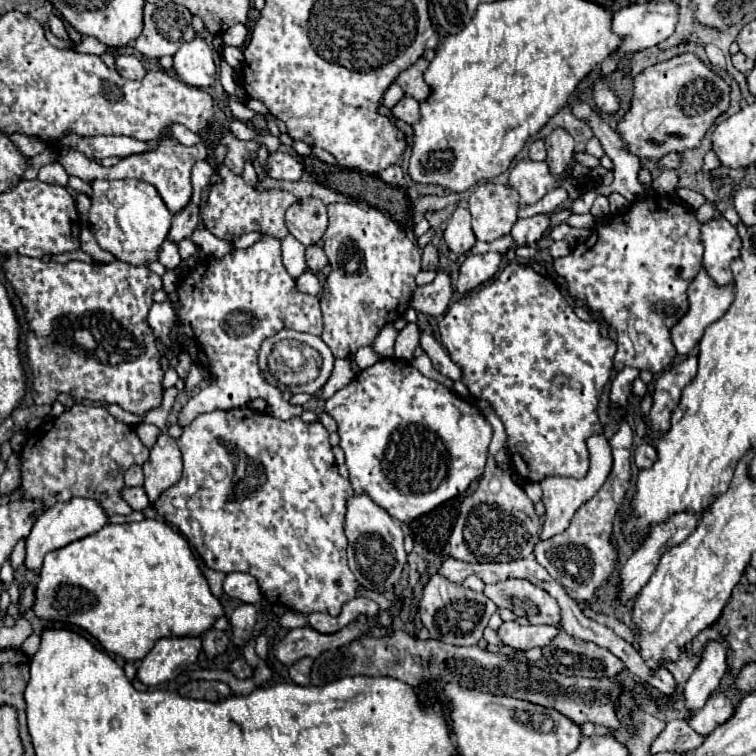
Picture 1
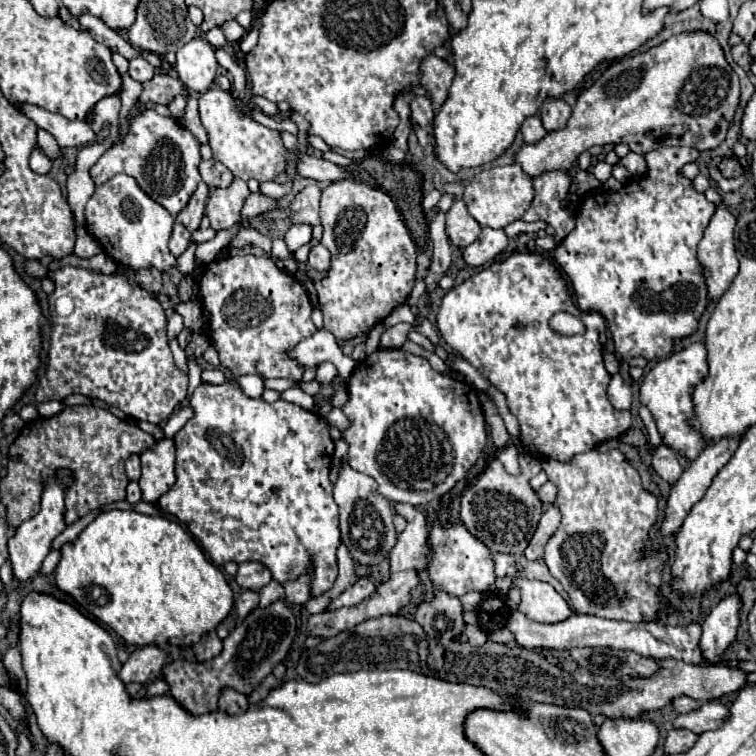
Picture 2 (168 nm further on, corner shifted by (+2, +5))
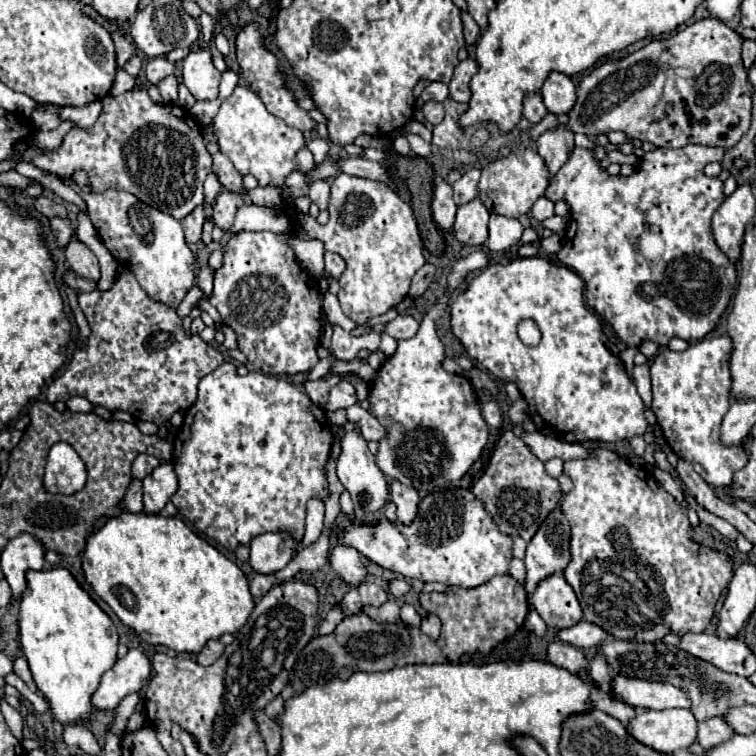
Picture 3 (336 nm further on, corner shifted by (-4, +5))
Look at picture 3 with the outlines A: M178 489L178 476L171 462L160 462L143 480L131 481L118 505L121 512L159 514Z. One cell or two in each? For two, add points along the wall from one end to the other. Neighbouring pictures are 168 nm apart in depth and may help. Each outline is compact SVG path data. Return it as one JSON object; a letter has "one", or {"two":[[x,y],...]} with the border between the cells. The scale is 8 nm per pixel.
{"A":{"two":[[142,480],[142,496],[143,511]]}}

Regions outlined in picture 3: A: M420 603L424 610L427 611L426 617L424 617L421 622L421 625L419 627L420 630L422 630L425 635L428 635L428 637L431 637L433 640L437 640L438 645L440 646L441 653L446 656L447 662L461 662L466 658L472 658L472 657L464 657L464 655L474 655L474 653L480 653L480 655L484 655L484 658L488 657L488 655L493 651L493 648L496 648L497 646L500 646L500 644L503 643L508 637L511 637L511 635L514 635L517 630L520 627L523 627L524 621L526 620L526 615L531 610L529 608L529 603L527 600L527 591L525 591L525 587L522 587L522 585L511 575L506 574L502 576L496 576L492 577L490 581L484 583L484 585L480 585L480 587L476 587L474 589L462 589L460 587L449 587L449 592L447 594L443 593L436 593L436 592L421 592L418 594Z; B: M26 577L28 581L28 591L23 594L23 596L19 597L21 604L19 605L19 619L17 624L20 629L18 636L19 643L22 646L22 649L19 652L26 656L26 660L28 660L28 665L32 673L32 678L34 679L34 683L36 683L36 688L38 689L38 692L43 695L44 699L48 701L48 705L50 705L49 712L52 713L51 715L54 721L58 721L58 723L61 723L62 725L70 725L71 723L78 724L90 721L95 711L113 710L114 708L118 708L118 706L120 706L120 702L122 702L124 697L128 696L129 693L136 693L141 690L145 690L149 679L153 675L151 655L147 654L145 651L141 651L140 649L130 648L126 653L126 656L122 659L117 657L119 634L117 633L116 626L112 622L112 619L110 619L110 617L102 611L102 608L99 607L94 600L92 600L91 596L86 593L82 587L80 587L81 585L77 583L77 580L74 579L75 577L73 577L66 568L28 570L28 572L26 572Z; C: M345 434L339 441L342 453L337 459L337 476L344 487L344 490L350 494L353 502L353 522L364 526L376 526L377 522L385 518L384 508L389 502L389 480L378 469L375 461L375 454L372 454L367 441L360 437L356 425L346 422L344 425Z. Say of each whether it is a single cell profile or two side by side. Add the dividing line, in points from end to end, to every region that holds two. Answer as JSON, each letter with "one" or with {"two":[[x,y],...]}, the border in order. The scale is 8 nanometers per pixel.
{"A":{"two":[[427,613],[431,612],[441,620],[437,639]]},"B":{"two":[[118,657],[100,676],[98,685],[91,694],[91,703],[96,710]]},"C":"one"}

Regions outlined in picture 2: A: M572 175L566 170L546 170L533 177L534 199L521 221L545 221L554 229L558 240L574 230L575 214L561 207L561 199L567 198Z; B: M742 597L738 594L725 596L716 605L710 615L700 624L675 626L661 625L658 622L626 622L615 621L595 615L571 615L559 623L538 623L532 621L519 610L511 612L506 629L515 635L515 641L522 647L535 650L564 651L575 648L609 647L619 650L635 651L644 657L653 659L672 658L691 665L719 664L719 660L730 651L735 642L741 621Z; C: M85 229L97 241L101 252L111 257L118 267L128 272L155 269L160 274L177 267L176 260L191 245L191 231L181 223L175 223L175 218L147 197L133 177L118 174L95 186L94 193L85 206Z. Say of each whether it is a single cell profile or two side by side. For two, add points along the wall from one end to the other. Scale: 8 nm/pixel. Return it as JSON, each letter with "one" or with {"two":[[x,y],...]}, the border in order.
{"A":"one","B":{"two":[[700,623],[699,645],[707,663]]},"C":{"two":[[175,223],[169,236],[168,247],[169,251],[176,258]]}}

